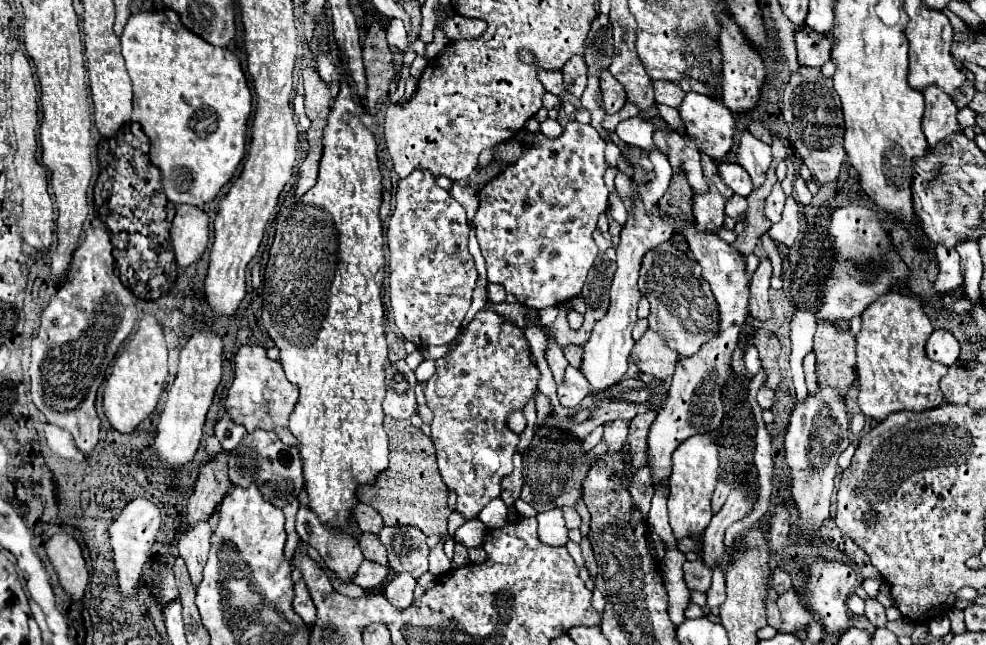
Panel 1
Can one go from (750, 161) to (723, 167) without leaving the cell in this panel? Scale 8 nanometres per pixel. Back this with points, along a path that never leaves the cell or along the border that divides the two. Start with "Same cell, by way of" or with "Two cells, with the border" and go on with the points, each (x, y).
Two cells, with the border (736, 162), (750, 175), (753, 189)

